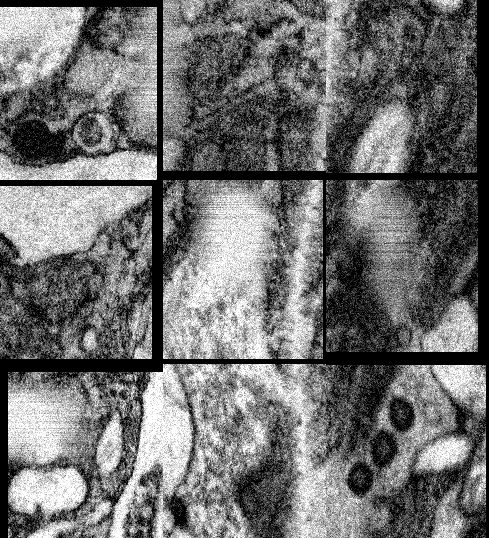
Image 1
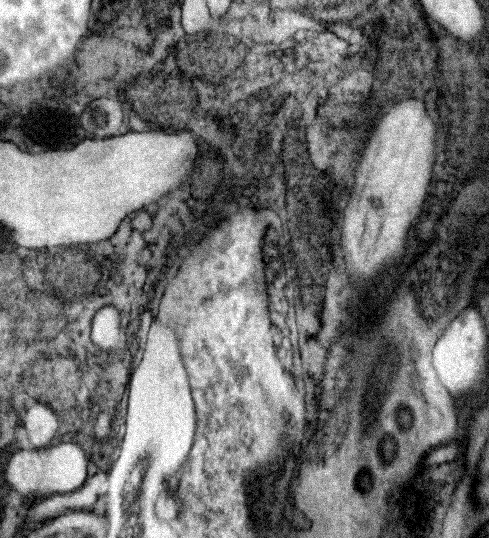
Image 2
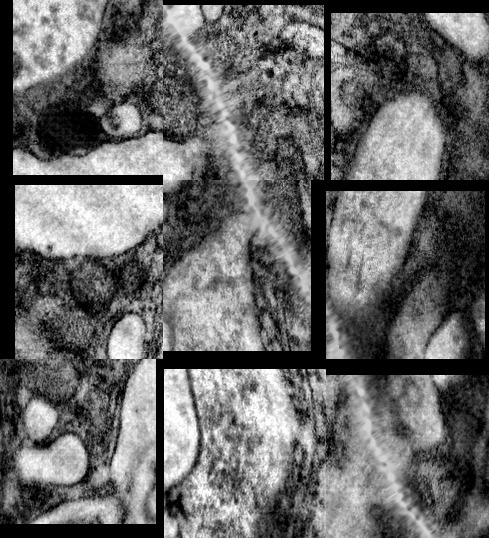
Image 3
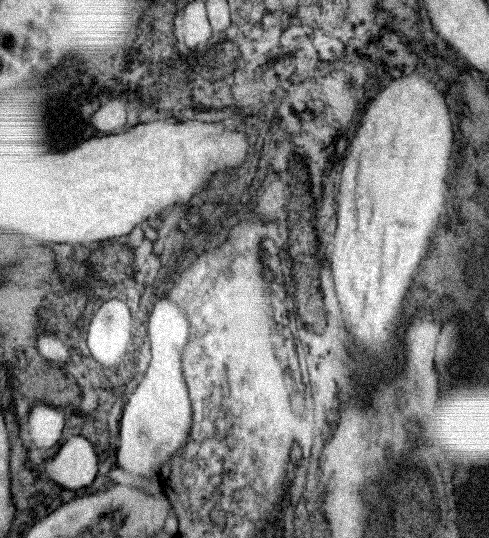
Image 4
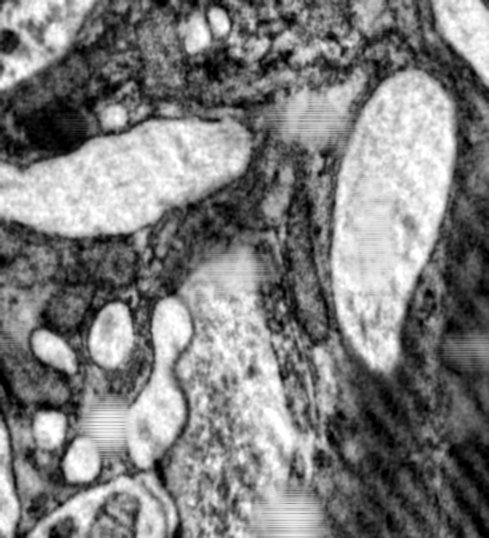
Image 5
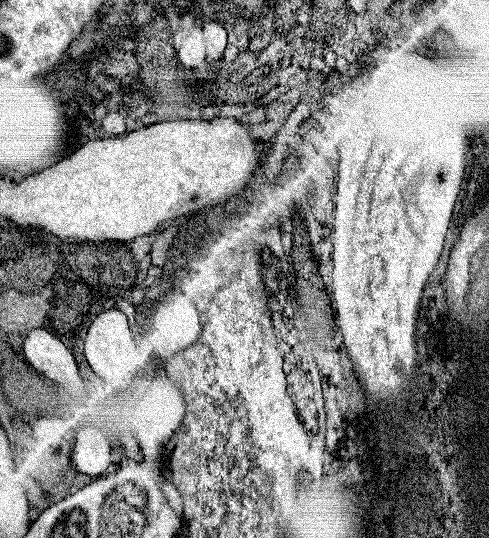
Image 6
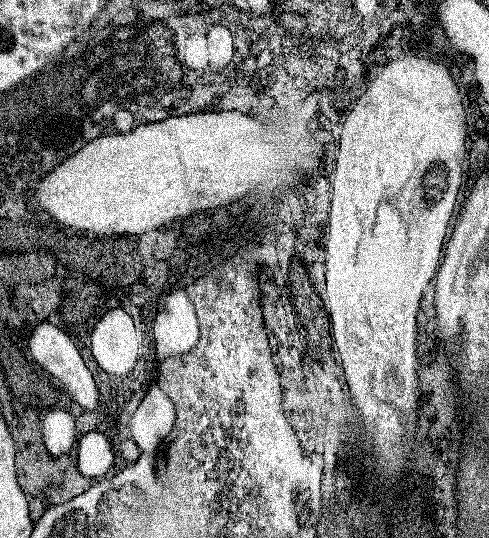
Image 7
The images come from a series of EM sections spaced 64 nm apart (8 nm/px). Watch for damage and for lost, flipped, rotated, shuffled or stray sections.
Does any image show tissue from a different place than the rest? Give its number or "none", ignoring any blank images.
none

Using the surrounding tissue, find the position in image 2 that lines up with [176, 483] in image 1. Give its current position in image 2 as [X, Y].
[177, 470]

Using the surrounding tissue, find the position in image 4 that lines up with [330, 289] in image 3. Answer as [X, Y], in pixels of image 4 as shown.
[341, 285]

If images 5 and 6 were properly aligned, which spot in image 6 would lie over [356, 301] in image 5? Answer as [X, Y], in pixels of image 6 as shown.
[361, 296]

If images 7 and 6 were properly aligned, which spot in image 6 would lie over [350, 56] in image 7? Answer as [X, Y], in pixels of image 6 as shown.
[346, 62]

